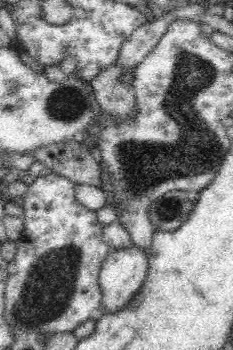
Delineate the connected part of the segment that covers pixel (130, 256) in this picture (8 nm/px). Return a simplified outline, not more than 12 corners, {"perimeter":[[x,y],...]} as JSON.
{"perimeter":[[144,247],[110,249],[97,314],[124,309],[148,271]]}

